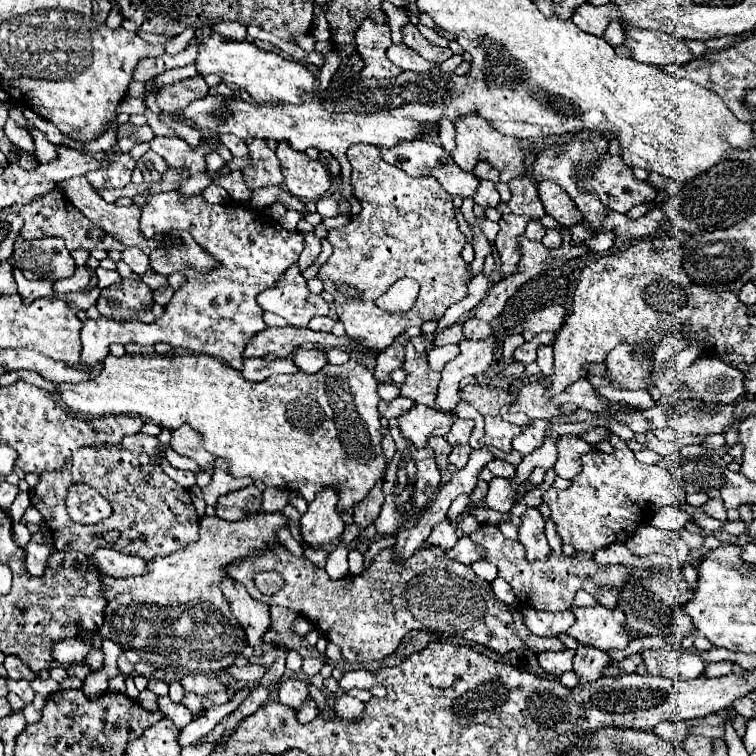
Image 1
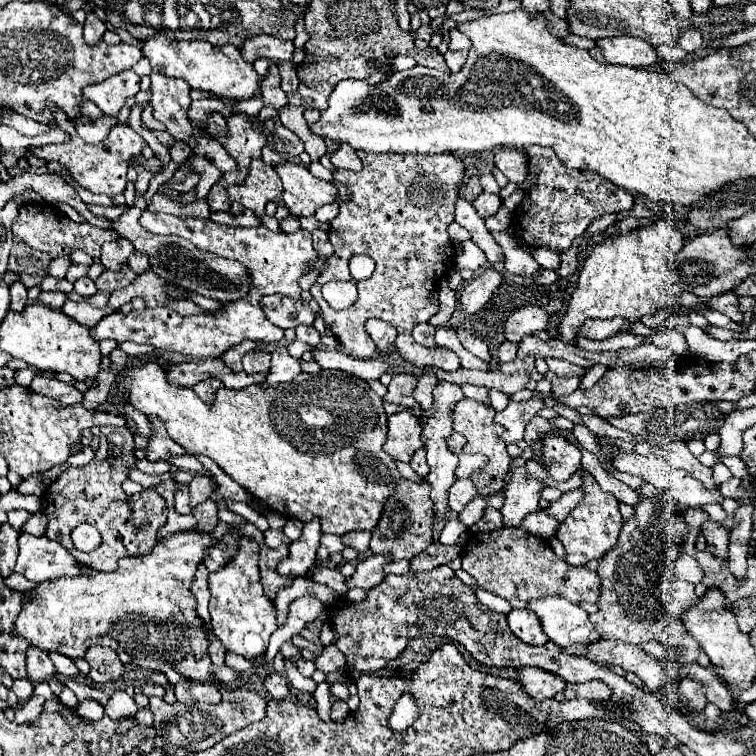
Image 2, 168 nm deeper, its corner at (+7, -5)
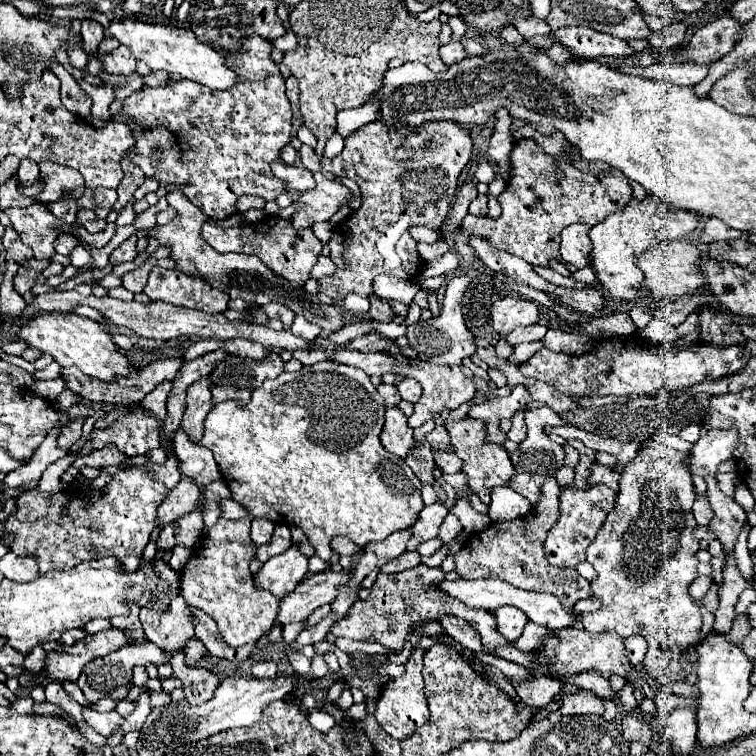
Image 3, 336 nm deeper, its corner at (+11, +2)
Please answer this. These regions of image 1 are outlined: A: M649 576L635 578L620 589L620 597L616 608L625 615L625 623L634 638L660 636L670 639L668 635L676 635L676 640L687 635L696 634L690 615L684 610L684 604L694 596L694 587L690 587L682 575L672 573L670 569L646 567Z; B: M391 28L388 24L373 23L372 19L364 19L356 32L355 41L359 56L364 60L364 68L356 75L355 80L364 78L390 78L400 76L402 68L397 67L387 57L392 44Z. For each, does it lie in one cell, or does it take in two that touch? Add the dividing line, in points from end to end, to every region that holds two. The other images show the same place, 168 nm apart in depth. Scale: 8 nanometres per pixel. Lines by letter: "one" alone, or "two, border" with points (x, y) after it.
A: one
B: one

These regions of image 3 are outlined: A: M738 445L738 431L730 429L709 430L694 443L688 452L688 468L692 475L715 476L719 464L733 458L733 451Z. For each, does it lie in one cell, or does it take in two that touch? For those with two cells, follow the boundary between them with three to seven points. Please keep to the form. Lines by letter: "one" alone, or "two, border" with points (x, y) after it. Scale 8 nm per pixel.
A: one

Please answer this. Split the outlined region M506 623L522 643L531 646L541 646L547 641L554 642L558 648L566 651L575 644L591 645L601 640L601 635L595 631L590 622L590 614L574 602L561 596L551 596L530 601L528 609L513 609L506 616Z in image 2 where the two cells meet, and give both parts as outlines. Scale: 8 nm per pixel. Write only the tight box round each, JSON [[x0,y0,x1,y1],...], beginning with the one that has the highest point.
[[528,596,601,651],[506,609,549,646]]

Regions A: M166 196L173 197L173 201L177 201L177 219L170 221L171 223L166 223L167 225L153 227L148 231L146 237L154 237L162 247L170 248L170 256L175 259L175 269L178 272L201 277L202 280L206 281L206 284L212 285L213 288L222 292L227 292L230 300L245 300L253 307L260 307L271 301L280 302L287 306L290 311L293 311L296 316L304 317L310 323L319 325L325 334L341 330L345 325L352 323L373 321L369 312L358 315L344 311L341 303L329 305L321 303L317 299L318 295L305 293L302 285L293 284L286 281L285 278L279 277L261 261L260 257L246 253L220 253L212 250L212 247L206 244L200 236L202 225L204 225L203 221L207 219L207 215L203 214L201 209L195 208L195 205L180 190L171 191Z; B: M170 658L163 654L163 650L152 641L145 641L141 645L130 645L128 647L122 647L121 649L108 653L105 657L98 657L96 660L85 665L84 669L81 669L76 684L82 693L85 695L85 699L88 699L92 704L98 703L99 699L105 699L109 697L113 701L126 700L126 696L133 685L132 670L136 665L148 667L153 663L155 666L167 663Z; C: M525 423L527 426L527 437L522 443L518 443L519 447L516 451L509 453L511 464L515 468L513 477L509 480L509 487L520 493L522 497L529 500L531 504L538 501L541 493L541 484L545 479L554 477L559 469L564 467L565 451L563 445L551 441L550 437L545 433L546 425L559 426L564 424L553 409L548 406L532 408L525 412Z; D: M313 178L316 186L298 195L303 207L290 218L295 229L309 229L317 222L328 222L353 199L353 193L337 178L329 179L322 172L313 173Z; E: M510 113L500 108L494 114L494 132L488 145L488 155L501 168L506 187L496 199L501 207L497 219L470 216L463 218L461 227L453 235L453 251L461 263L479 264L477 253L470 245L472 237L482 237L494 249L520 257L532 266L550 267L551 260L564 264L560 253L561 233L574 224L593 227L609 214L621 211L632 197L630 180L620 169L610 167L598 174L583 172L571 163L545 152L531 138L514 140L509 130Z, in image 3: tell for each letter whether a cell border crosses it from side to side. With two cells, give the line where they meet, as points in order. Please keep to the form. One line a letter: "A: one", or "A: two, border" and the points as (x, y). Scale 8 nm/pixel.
A: one
B: one
C: one
D: one
E: two, border (515, 141), (509, 154), (510, 170), (507, 182)

